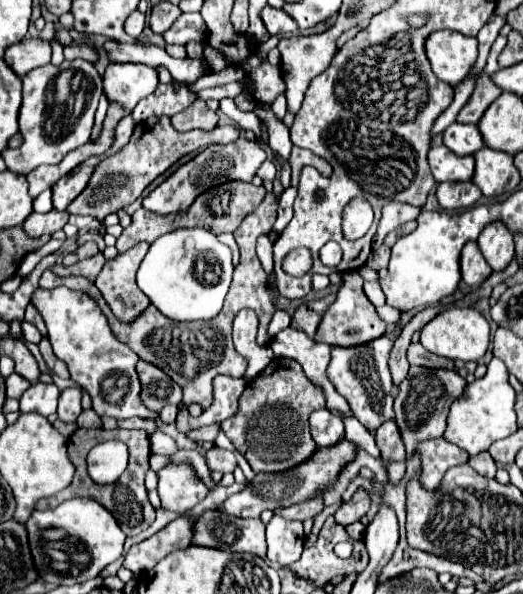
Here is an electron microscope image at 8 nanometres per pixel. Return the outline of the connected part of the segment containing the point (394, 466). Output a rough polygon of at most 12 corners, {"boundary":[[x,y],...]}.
{"boundary":[[389,461],[389,479],[397,483],[405,473],[403,461]]}

